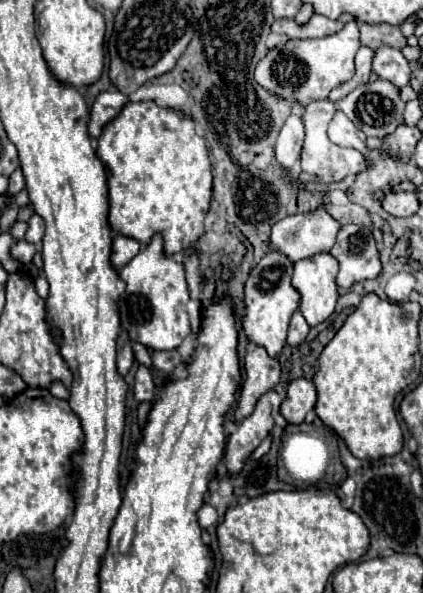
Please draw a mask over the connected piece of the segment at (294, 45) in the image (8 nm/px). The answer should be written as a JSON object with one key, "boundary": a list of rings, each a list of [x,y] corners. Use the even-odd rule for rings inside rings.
{"boundary":[[[347,22],[339,34],[331,34],[327,38],[315,40],[289,40],[285,44],[277,44],[269,50],[269,54],[255,68],[255,80],[275,92],[279,98],[297,100],[301,104],[309,104],[313,100],[323,100],[329,92],[355,74],[355,54],[361,48],[359,42],[359,26],[357,22]]]}

